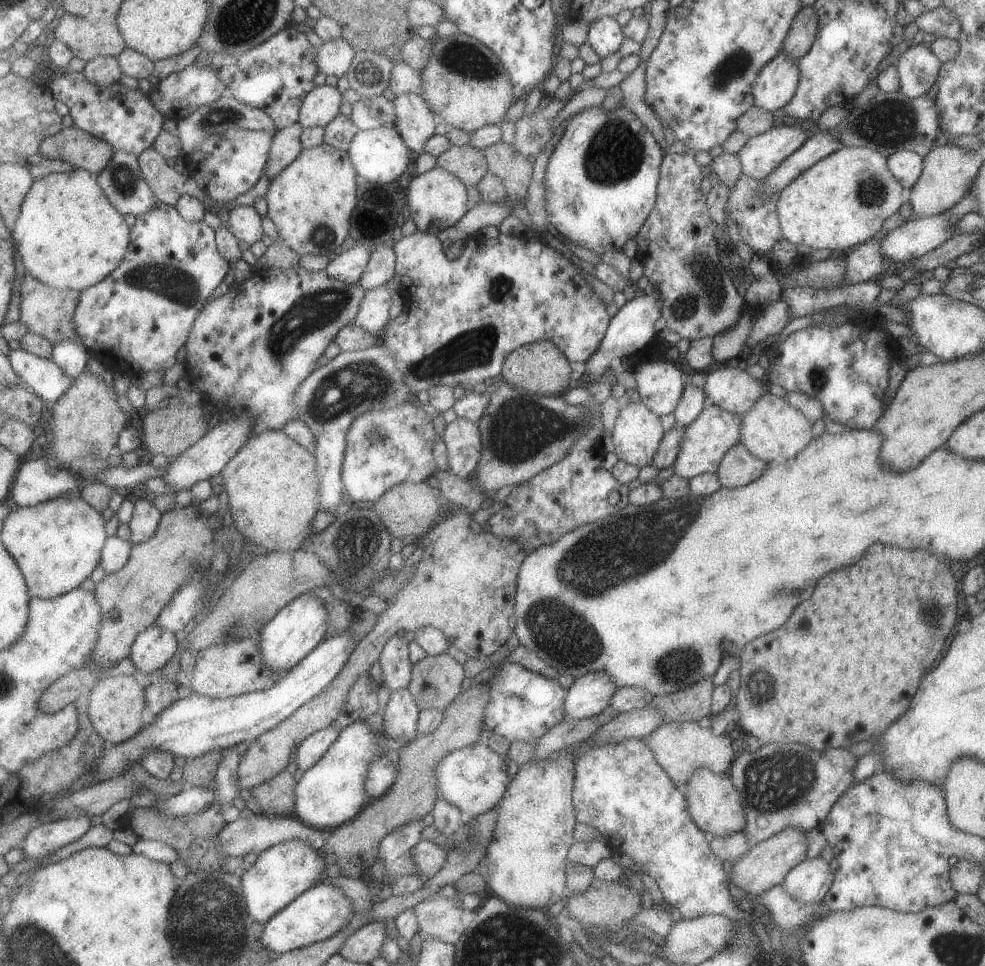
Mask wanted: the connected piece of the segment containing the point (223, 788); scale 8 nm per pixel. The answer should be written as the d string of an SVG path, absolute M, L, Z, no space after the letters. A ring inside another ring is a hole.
M236 747L223 750L224 759L218 768L215 787L218 789L219 800L226 806L233 804L239 794L242 786L240 785L239 769L242 763L241 753L237 752Z

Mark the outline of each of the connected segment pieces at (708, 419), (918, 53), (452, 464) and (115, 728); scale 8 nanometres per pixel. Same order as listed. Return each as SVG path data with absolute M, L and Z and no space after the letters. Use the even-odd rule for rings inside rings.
M706 403L695 420L684 430L682 443L673 463L674 473L687 480L695 475L715 473L727 450L740 442L740 420L739 415Z
M925 43L904 50L895 62L900 90L907 98L925 94L936 82L940 62Z
M457 417L445 425L442 440L446 446L448 472L460 479L472 477L482 456L482 437L478 424Z
M119 675L101 679L90 696L90 717L99 736L109 745L131 740L148 721L148 705L144 679L137 675Z

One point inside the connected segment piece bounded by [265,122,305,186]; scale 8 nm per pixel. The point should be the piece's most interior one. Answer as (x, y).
(288, 145)

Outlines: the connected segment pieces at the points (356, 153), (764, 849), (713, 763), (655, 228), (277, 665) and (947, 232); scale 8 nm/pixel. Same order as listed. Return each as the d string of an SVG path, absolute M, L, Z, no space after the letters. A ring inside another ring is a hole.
M396 124L385 125L378 129L359 131L353 139L350 152L351 160L358 174L374 184L395 184L395 181L411 164L411 151Z
M787 827L765 840L755 843L732 865L732 874L728 882L741 888L747 896L763 894L776 884L782 884L784 876L794 866L806 858L806 830L799 827Z
M664 722L643 740L650 748L659 766L681 789L696 768L705 767L715 774L725 775L730 764L734 761L730 738L715 734L706 722Z
M685 148L681 153L669 151L663 155L653 208L632 238L636 244L635 256L643 266L642 275L647 278L649 287L658 295L660 316L666 322L665 327L687 342L712 337L735 326L745 304L745 300L733 287L731 278L720 266L717 251L717 244L720 242L713 234L715 231L716 235L719 234L719 227L709 217L705 203L706 194L699 189L701 178L701 167L695 161L695 152L690 148Z
M307 591L286 604L264 626L262 651L264 661L272 671L289 671L310 655L327 637L330 621L328 600Z
M944 213L917 217L888 234L877 236L880 249L892 263L907 265L921 255L940 247L955 230L958 219Z

